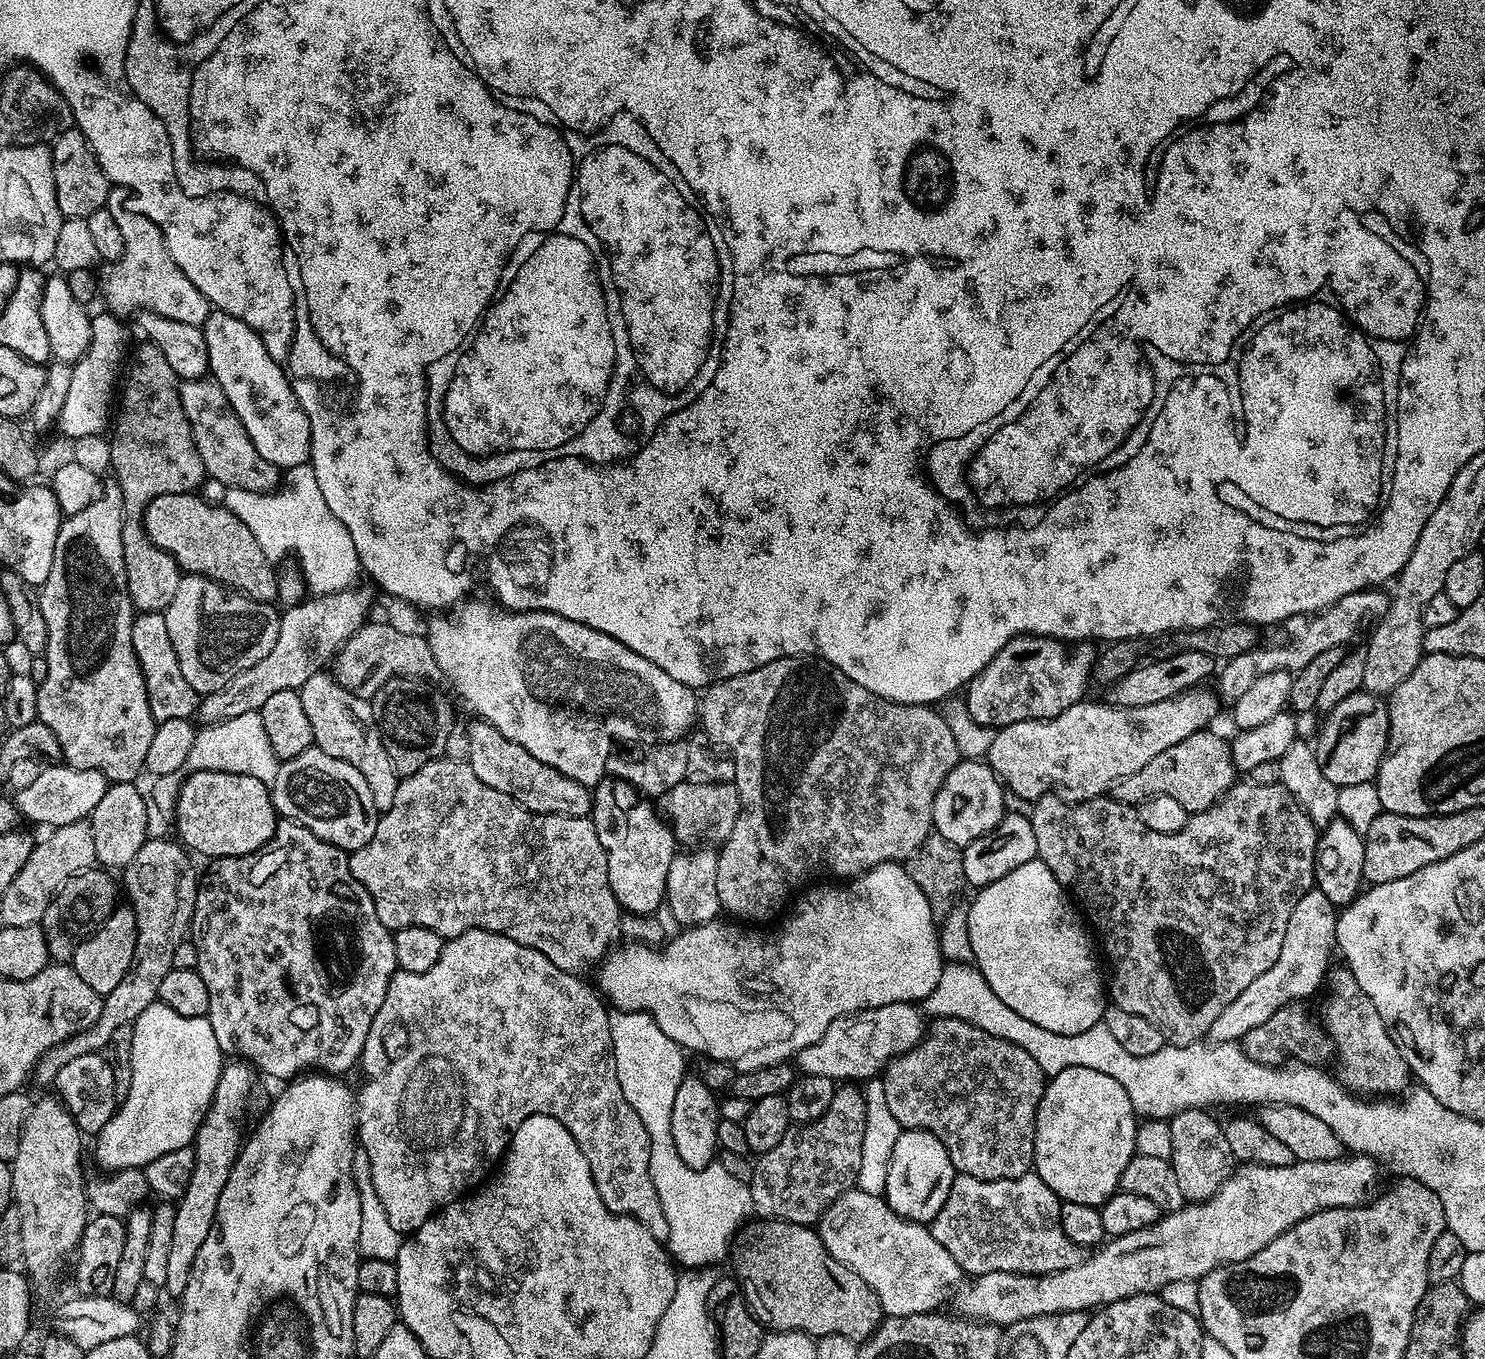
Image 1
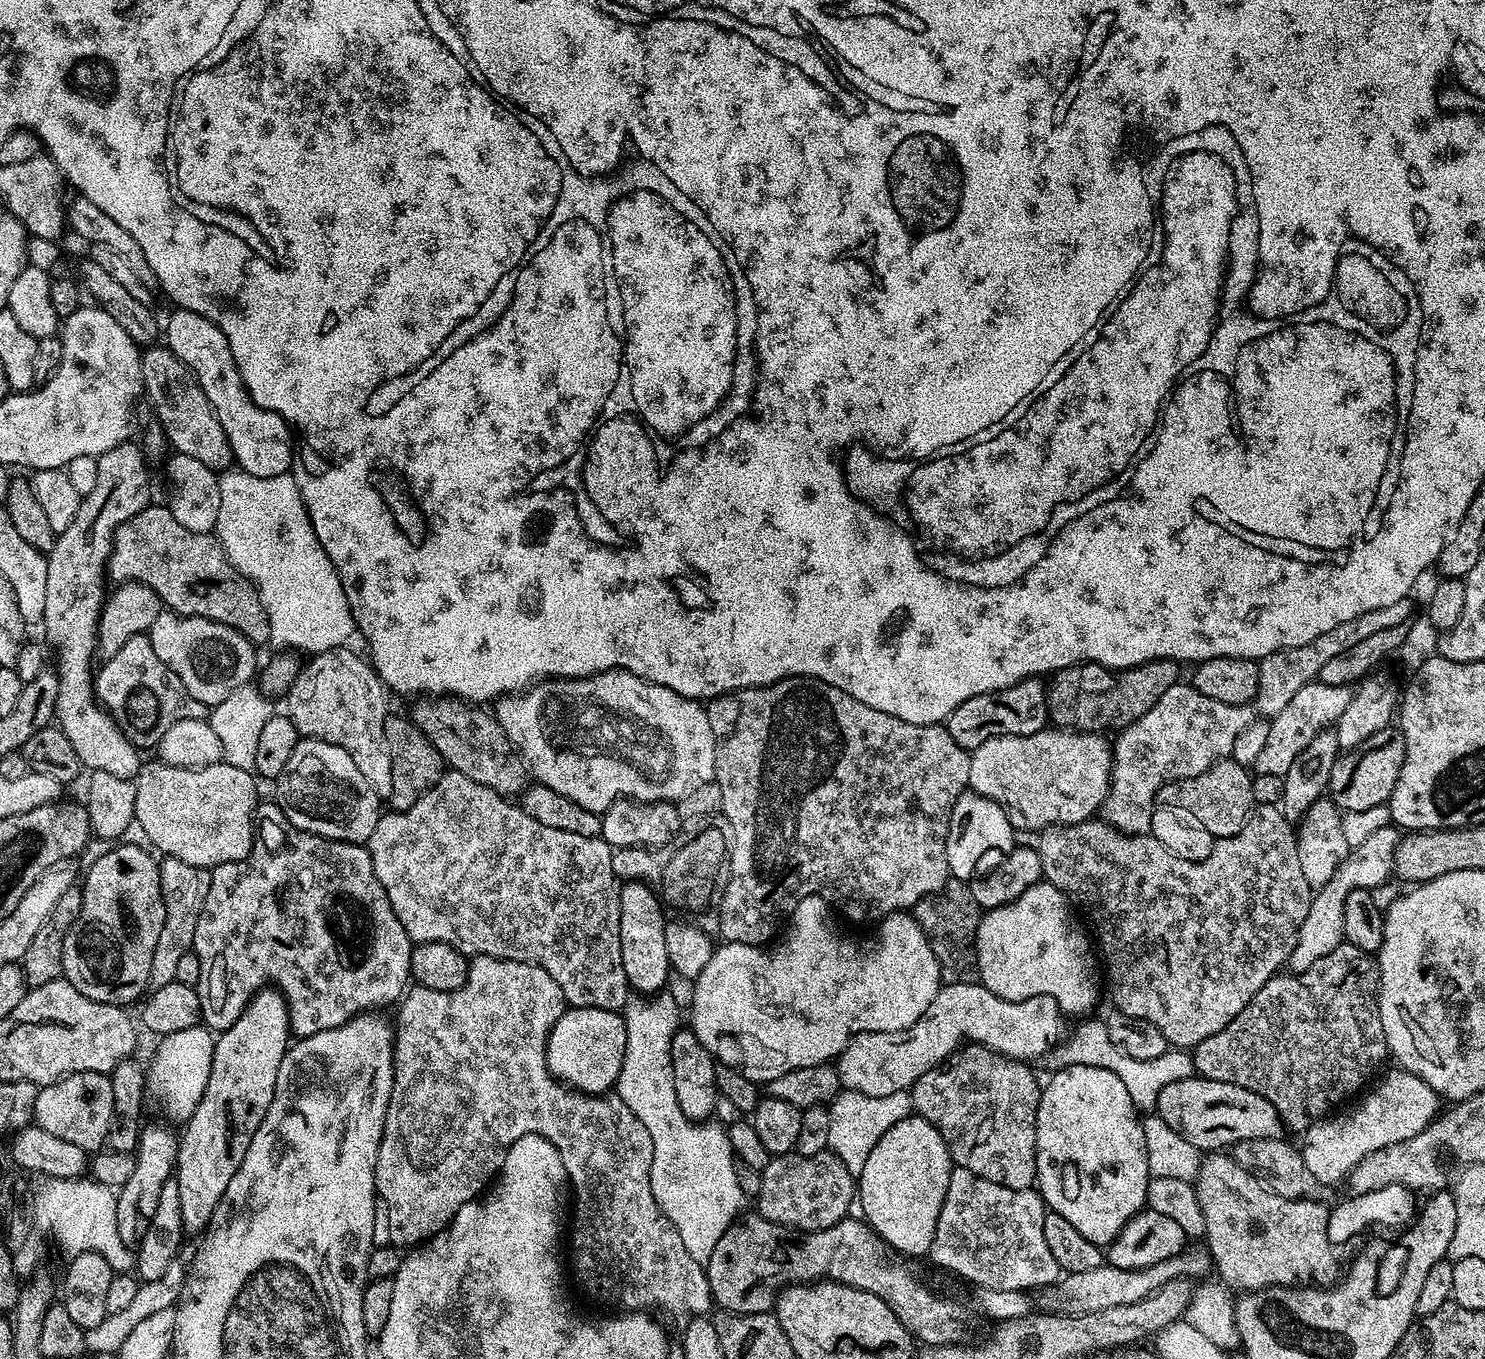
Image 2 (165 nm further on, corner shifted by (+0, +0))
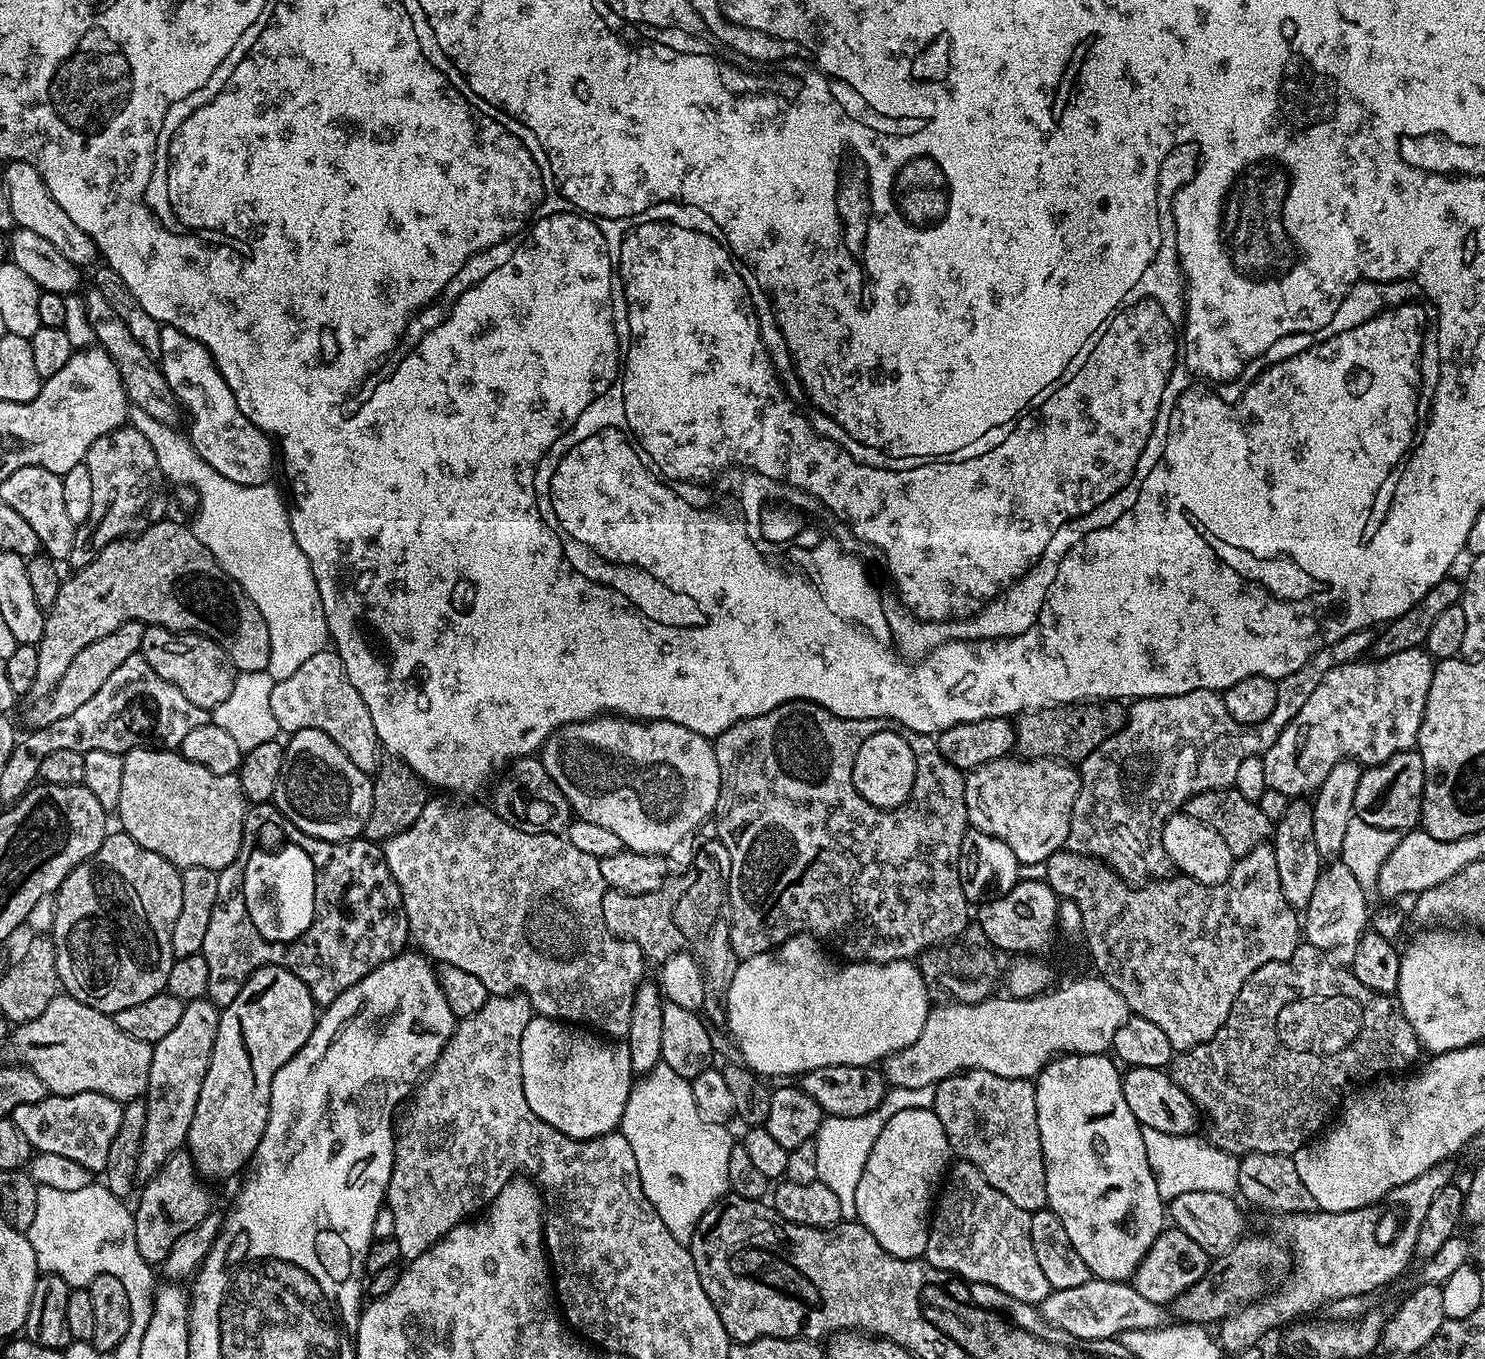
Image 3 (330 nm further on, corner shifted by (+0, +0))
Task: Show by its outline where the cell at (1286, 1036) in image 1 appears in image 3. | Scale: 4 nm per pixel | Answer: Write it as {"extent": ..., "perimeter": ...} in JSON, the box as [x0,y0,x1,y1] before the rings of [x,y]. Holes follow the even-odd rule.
{"extent":[1170,942,1422,1158],"perimeter":[[[1304,942],[1294,950],[1294,954],[1289,960],[1270,962],[1266,966],[1254,970],[1254,974],[1250,974],[1250,978],[1242,986],[1242,990],[1238,990],[1238,998],[1234,998],[1234,1006],[1230,1006],[1230,1014],[1218,1030],[1218,1034],[1214,1034],[1214,1038],[1210,1038],[1198,1046],[1188,1048],[1185,1052],[1176,1052],[1172,1057],[1170,1075],[1172,1081],[1178,1086],[1182,1086],[1182,1090],[1196,1105],[1203,1111],[1205,1108],[1209,1112],[1206,1139],[1215,1148],[1237,1158],[1249,1156],[1252,1152],[1291,1156],[1329,1123],[1330,1117],[1344,1103],[1353,1089],[1373,1078],[1383,1077],[1385,1073],[1403,1073],[1405,1070],[1411,1069],[1421,1059],[1421,1056],[1422,1049],[1410,1022],[1406,1022],[1399,1007],[1385,993],[1375,992],[1362,986],[1362,982],[1358,982],[1358,978],[1354,978],[1351,970],[1337,964],[1334,960],[1329,960],[1313,944]]]}

